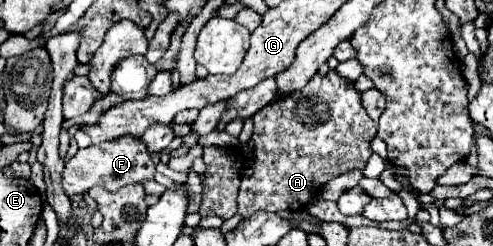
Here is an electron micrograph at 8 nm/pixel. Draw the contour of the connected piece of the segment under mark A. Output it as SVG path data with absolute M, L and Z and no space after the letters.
M329 71L327 75L315 75L303 89L295 91L293 95L287 95L275 103L265 105L265 109L259 109L253 115L255 131L255 161L251 165L253 175L245 177L239 187L239 215L243 219L249 219L257 211L297 211L305 203L311 203L319 193L321 187L353 169L363 169L367 159L371 157L369 141L377 133L377 123L369 121L359 93L353 89L353 83L349 79L339 77L335 71Z

